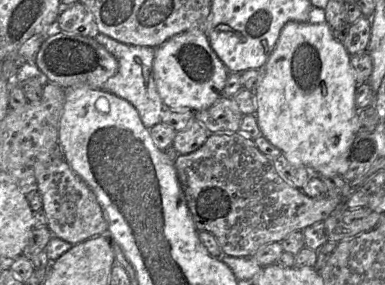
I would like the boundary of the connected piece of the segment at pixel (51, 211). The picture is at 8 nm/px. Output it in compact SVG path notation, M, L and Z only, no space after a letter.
M66 160L49 164L37 180L42 196L47 228L52 235L72 245L108 233L108 224L97 198L89 186L70 168Z

